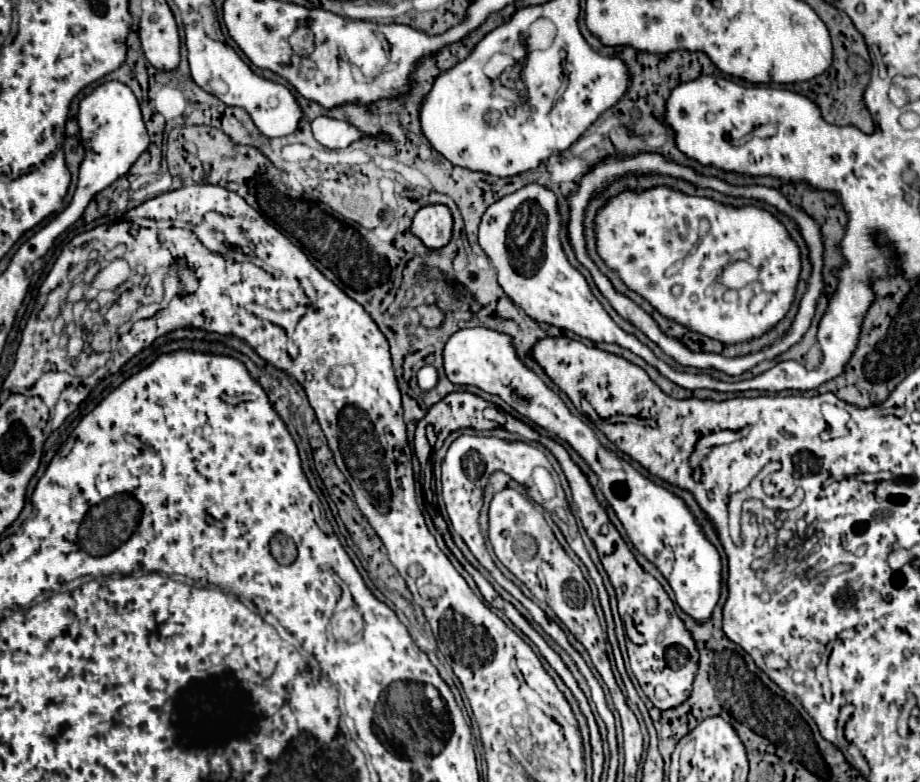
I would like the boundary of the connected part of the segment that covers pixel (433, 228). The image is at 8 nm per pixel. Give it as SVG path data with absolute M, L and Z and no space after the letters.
M426 204L422 206L410 226L410 232L422 240L422 244L430 250L440 250L444 242L452 236L452 214L444 204Z

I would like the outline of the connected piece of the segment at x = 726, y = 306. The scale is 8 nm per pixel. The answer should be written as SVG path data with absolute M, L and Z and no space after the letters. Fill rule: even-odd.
M652 188L642 194L624 192L600 210L596 218L596 238L600 256L610 268L620 274L628 288L644 296L666 318L680 322L694 332L720 340L722 344L738 344L762 336L764 332L774 328L778 320L784 318L794 300L794 290L800 274L800 250L790 240L786 228L772 214L754 206L730 208L708 198L684 196L670 188ZM700 220L708 220L710 224L708 232L704 234L698 234ZM738 250L746 250L748 260L760 270L758 292L770 294L766 308L758 314L748 312L748 302L726 302L722 298L724 290L714 290L714 284L720 280L722 270L726 268L726 264L730 264L730 256Z

